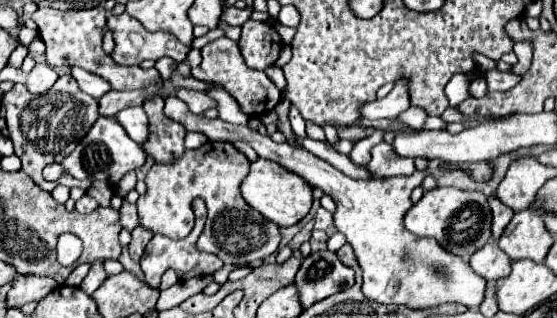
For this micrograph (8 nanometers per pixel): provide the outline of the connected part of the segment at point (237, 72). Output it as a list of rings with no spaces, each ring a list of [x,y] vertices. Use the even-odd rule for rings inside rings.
[[[222,36],[214,42],[208,42],[200,52],[202,52],[202,64],[198,68],[192,68],[192,76],[196,80],[204,78],[204,80],[222,84],[238,100],[242,112],[248,114],[248,116],[260,116],[260,114],[266,114],[266,112],[276,108],[276,104],[280,102],[282,92],[274,86],[274,82],[264,72],[252,70],[252,68],[246,66],[246,62],[240,54],[238,42]]]

